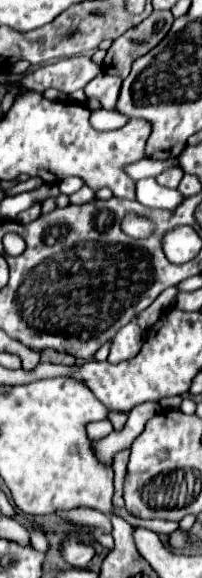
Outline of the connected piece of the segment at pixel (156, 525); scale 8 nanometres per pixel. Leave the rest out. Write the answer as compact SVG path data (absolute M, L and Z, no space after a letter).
M124 509L120 511L120 515L124 515L124 517L126 517L126 521L130 521L132 525L147 528L158 534L169 535L179 528L178 522L165 521L161 519L144 520L130 515L130 513L128 513L128 511L124 511Z

